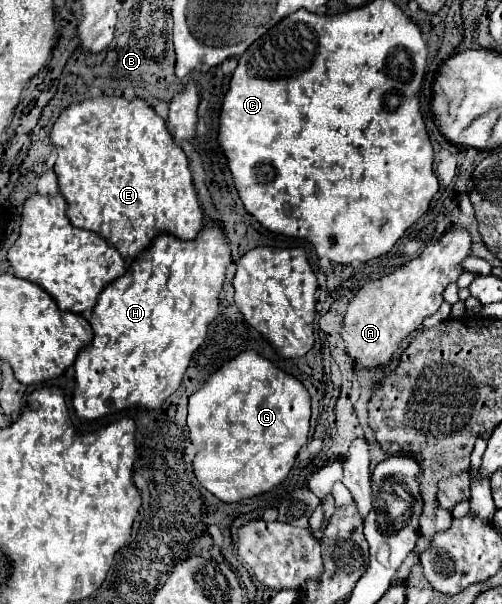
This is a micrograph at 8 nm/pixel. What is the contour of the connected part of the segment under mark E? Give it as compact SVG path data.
M100 95L70 105L52 127L52 145L58 153L54 173L58 175L60 191L68 203L72 225L98 233L124 259L138 259L160 233L168 233L178 239L196 239L204 227L204 211L192 185L188 159L180 145L174 143L166 123L146 101L126 101L124 97Z

